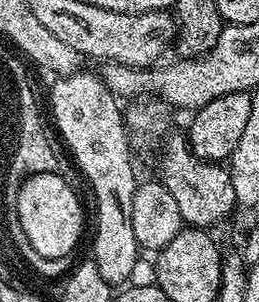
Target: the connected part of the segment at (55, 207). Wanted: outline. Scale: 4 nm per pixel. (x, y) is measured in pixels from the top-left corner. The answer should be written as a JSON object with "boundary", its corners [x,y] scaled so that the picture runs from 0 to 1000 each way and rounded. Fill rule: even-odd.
{"boundary":[[[232,573],[120,579],[73,623],[62,689],[73,735],[154,848],[259,851],[286,838],[328,748],[328,709],[290,629]]]}

